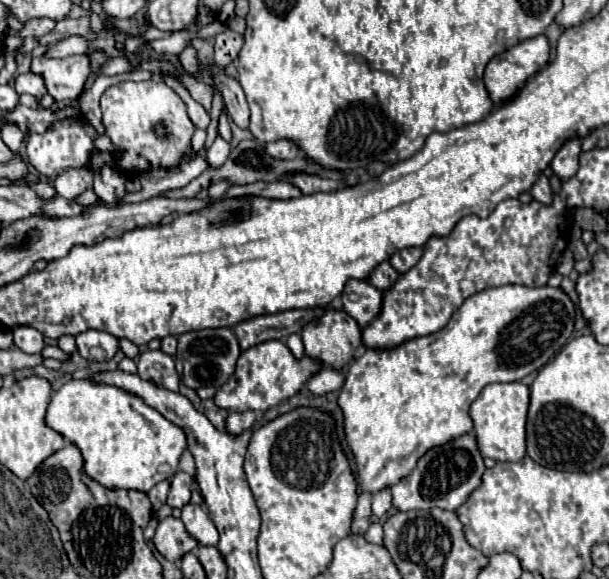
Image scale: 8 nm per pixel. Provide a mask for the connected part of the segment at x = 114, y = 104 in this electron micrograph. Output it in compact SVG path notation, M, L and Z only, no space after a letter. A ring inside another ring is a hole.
M165 81L115 83L101 95L101 111L105 135L115 145L113 169L127 179L153 169L171 169L197 157L191 147L195 125L187 115L187 105ZM159 125L163 125L163 135L157 133Z

